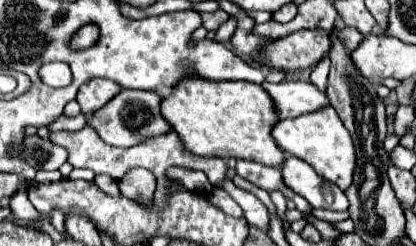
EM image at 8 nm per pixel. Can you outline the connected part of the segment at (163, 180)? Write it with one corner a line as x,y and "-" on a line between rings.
91,125
83,127
81,131
77,133
69,133
69,131
59,131
59,133
51,133
51,141
55,145
61,145
67,149
69,157
67,161
73,165
73,167
85,167
85,169
91,169
95,171
97,175
109,175
111,179
115,181
121,181
121,177
135,169
135,167
143,167
143,169
149,169
155,179
157,179
157,189
154,192
154,203
159,207
164,207
168,203
169,185
173,179
167,177
167,169
169,167
185,167
185,169
191,169
191,171
203,171
207,173
207,179
225,189
245,211
245,219
259,227
259,229
267,229
269,225
269,215
267,215
267,207
253,195
253,193
247,193
247,191
241,191
233,185
233,181
227,177
227,163
225,159
219,159
219,157
199,157
199,155
193,155
193,153
187,153
187,149
183,149
183,145
179,145
179,137
175,137
175,131
167,133
167,135
159,135
159,137
151,137
149,141
143,141
141,145
135,145
135,147
129,147
129,149
123,149
123,147
111,147
107,145
97,133
95,129
91,129

